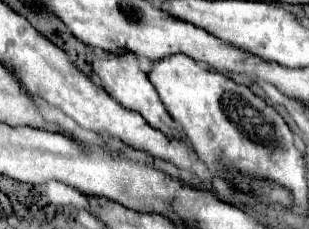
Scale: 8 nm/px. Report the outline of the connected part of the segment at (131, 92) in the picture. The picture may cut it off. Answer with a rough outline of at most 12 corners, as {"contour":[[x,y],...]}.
{"contour":[[134,54],[94,58],[94,80],[168,138],[182,136]]}

